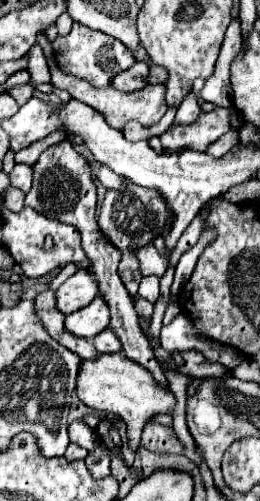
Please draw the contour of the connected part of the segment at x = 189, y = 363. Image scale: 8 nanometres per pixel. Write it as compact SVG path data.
M189 352L189 356L173 356L173 360L179 364L179 370L183 374L197 376L197 378L207 378L207 376L219 378L219 376L229 372L223 364L207 362L205 356L199 354L199 352Z

